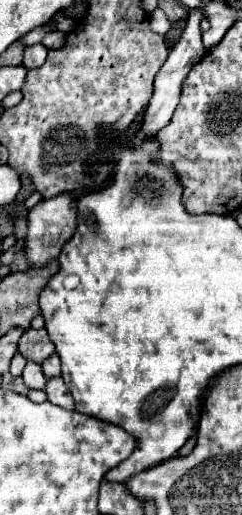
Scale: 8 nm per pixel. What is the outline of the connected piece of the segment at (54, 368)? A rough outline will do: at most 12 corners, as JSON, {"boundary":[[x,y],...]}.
{"boundary":[[55,353],[43,361],[47,379],[61,377],[61,361]]}

